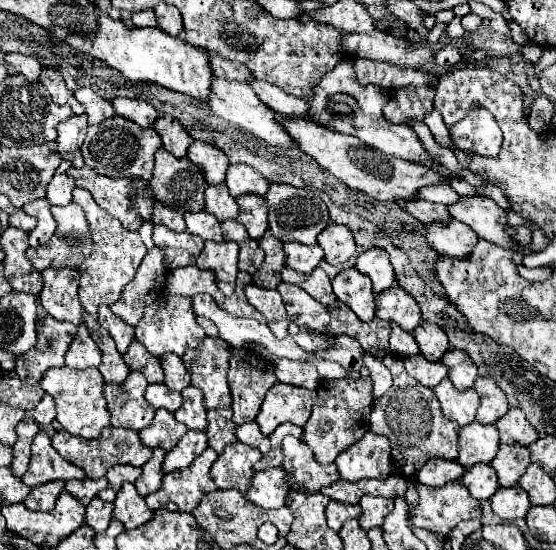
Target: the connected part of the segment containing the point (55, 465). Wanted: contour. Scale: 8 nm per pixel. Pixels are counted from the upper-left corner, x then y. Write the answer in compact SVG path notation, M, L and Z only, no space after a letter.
M40 430L32 442L32 458L30 458L30 468L28 472L22 476L22 480L28 486L40 486L48 480L84 480L86 474L82 468L66 462L52 446L50 436Z

